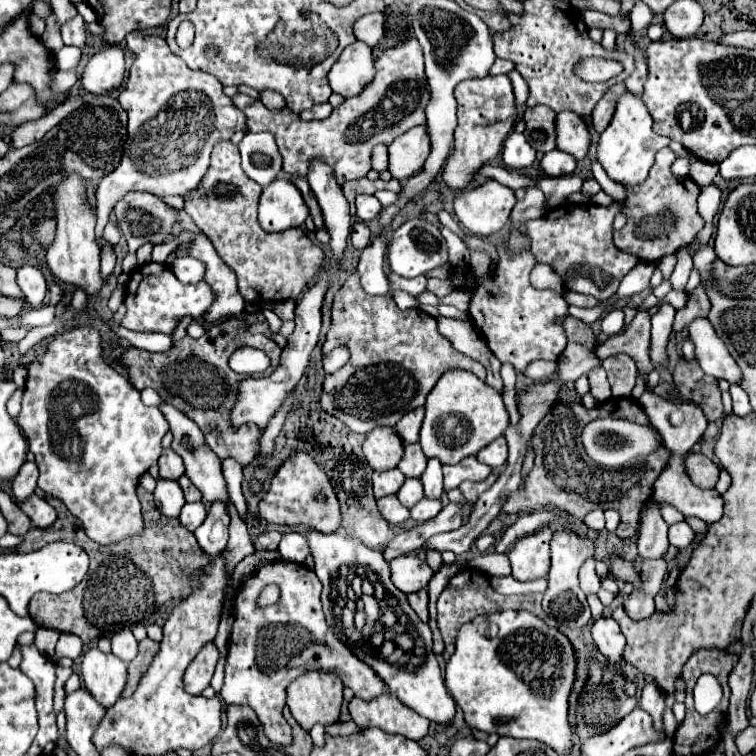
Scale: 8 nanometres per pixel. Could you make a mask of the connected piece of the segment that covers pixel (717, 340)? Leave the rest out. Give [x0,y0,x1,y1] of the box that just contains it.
[689,319,741,383]

